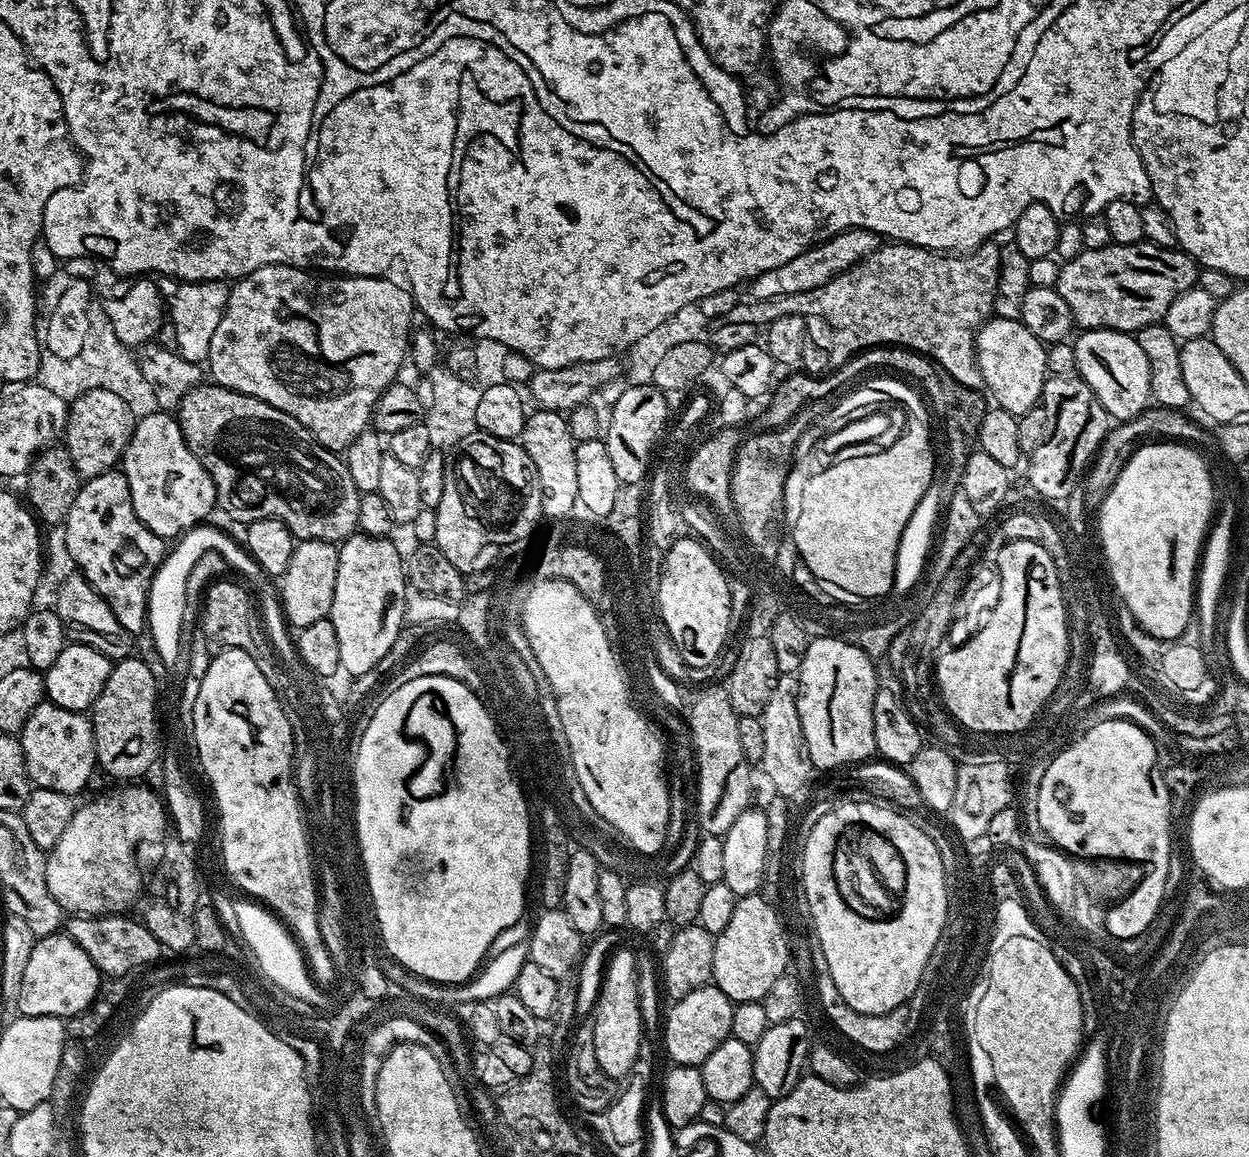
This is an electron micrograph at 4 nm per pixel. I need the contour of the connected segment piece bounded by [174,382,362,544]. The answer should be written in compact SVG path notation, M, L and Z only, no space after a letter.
M201 382L198 387L191 388L180 399L180 406L175 409L174 415L180 422L180 429L190 446L190 450L202 462L202 466L210 474L210 478L214 482L218 507L226 510L226 514L231 514L233 518L238 518L238 522L249 524L262 518L274 518L282 521L290 529L297 541L325 540L331 544L336 544L356 535L358 531L358 502L362 494L354 486L354 478L350 478L350 474L344 470L343 459L337 453L331 452L326 446L319 444L310 434L310 430L306 430L306 426L302 426L302 422L298 422L298 418L290 418L290 414L286 414L282 410L274 410L274 406L270 406L258 398L250 398L241 392L223 388L223 386L215 382Z

